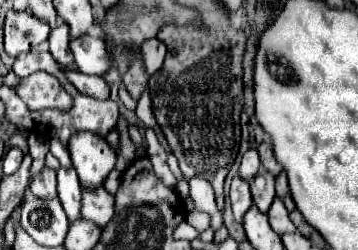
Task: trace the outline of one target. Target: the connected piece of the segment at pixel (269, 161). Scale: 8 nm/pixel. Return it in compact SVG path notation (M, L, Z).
M262 142L262 144L258 146L258 154L260 154L260 162L262 162L262 166L264 166L264 168L266 168L270 174L278 176L278 174L282 172L282 166L276 162L270 142Z

